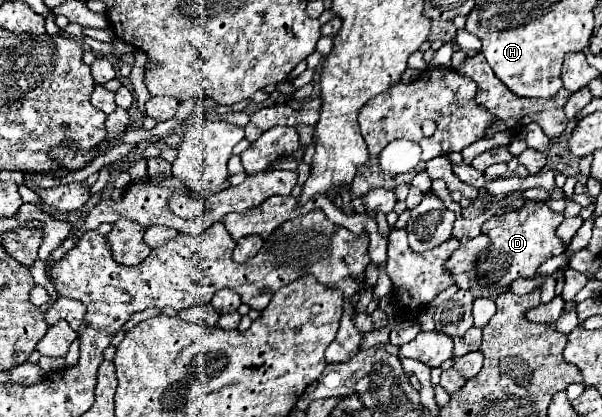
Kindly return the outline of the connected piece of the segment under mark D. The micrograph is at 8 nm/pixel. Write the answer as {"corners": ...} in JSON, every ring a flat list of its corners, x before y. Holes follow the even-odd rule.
{"corners":[[529,201,515,211,495,213,481,227,481,233,489,237,489,245,479,253,475,265,477,283,489,289,489,293,499,295,507,291,515,279,533,277,541,263,565,251,565,243,555,233,563,219,565,219,563,213,555,213,545,203,535,203,535,201],[495,289,503,289,503,291,495,291]]}

